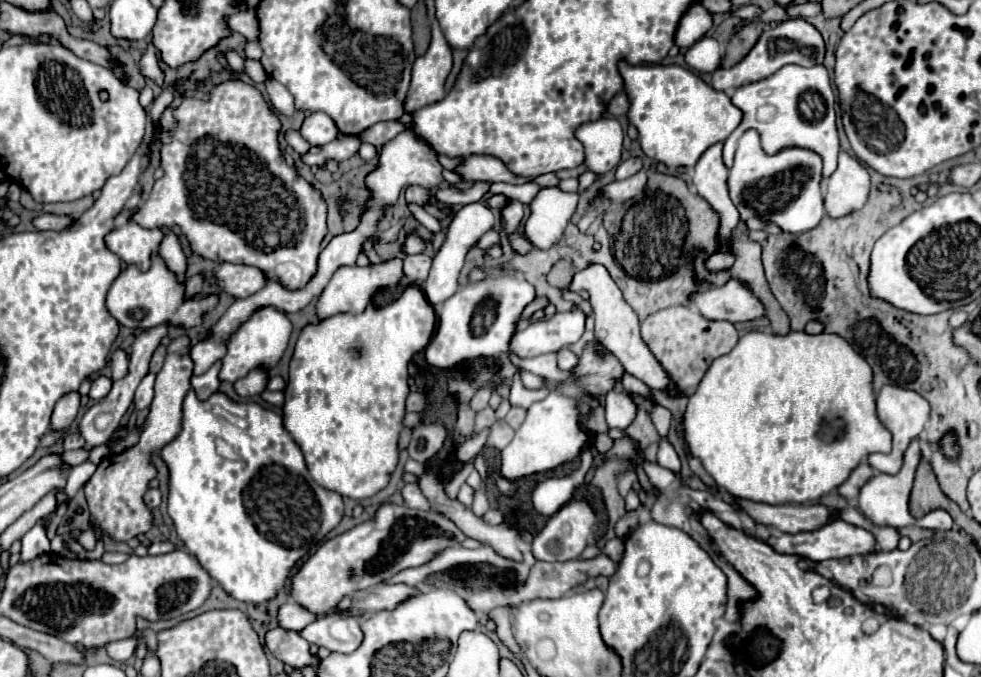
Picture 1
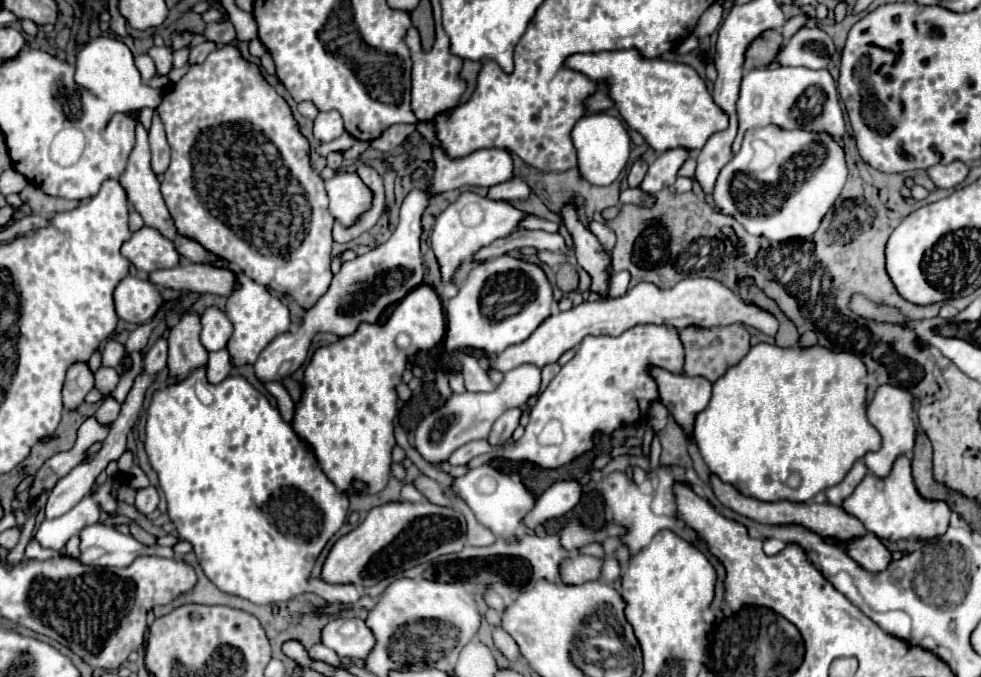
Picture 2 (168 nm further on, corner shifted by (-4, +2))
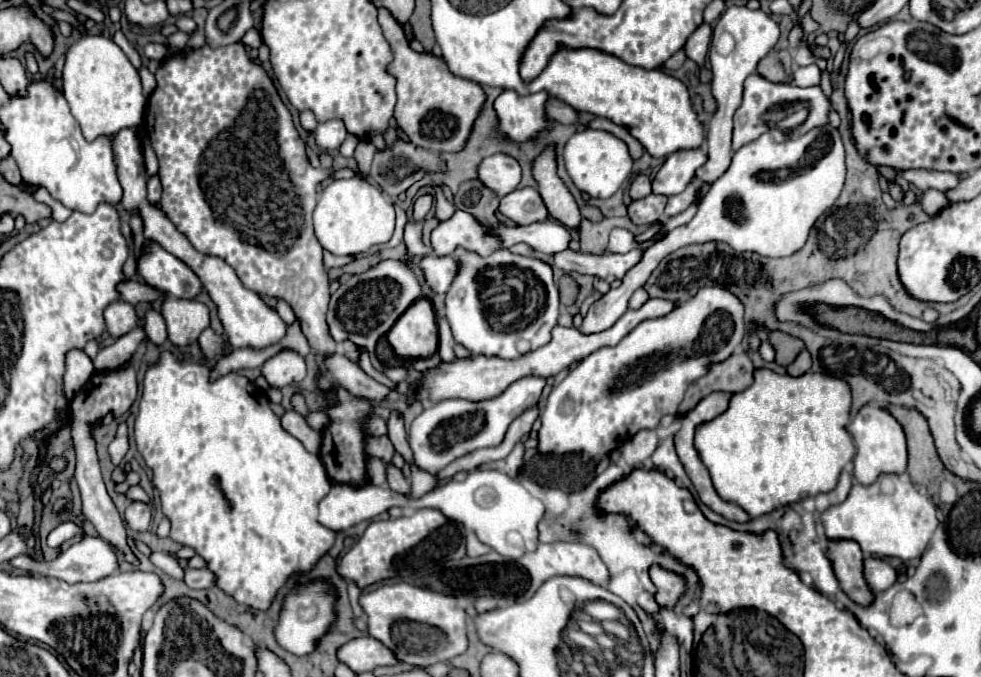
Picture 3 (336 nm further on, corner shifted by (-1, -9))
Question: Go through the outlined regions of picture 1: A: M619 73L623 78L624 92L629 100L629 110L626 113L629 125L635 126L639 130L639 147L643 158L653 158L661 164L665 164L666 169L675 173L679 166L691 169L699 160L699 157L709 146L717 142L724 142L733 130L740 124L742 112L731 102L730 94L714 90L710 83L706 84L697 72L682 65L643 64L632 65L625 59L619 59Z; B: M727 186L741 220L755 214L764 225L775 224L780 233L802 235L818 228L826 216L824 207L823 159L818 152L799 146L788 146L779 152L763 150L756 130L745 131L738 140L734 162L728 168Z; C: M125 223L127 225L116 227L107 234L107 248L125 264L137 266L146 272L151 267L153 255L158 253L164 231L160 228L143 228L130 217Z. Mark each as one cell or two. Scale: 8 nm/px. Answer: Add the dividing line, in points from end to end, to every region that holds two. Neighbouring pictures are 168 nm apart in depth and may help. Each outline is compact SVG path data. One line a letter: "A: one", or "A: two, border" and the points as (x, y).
A: one
B: one
C: one

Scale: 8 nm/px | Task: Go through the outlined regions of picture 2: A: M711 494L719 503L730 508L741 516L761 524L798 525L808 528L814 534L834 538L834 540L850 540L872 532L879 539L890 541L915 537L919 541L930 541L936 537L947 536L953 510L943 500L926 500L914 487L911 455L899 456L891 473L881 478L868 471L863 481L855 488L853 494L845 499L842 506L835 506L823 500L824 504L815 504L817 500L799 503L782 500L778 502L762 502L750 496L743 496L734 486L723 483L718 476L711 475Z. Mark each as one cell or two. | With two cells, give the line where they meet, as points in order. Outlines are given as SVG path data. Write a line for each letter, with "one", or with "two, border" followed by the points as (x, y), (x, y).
A: two, border (841, 507), (854, 515), (864, 525), (867, 532)

